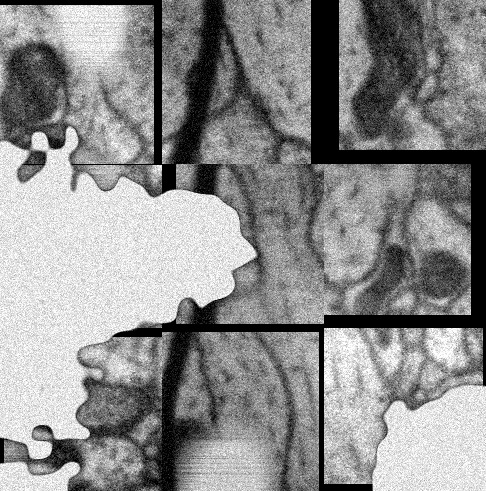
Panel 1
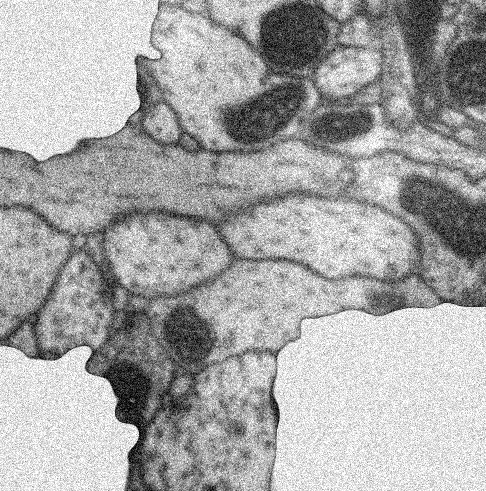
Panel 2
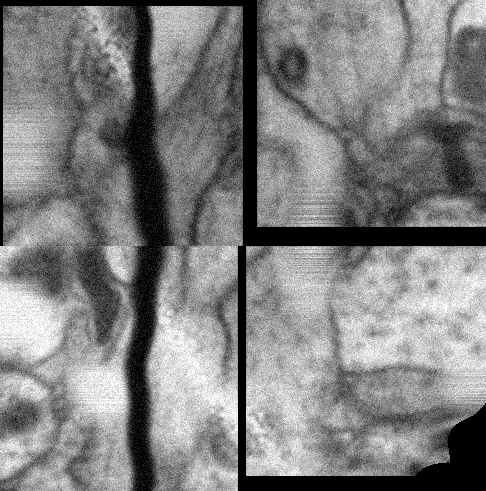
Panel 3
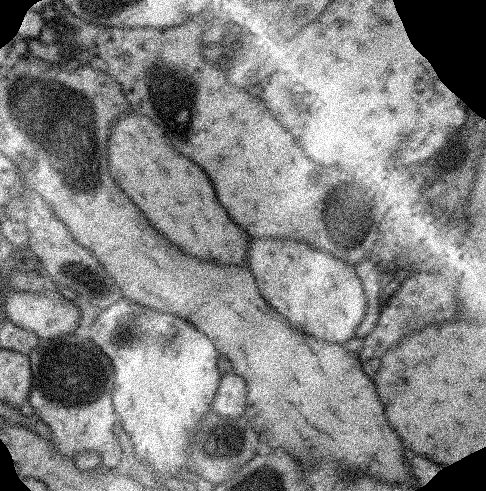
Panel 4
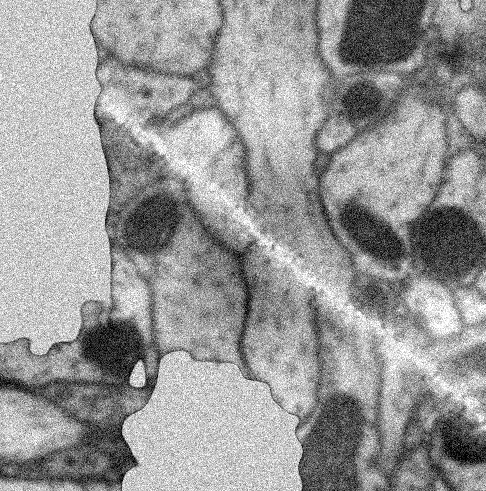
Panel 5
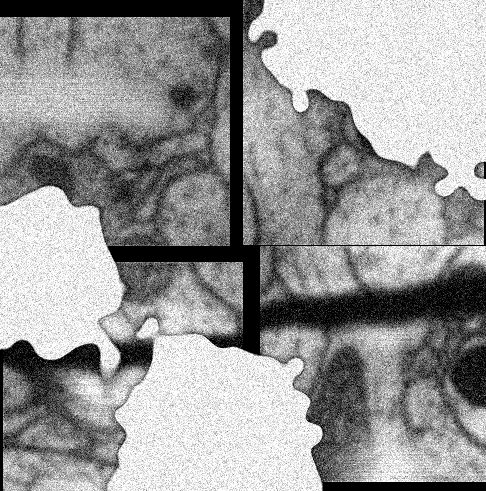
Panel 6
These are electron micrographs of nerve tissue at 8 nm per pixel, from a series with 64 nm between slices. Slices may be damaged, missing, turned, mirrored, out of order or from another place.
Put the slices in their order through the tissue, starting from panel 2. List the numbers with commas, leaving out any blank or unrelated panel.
2, 5, 4, 6, 3, 1

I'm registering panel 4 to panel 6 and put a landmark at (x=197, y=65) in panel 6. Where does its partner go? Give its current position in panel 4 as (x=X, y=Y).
(x=407, y=411)

